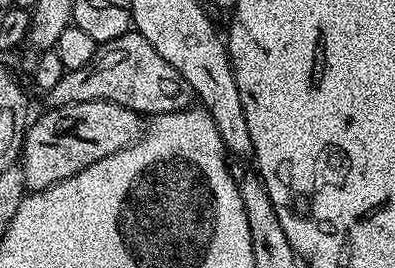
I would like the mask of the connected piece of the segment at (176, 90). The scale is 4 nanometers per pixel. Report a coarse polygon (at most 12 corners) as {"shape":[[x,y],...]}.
{"shape":[[145,36],[102,43],[49,91],[55,108],[116,102],[140,116],[197,95]]}

